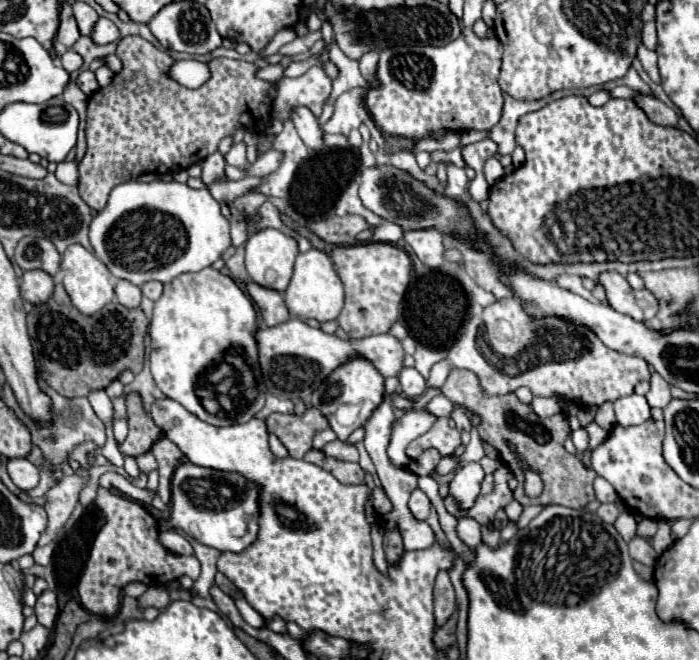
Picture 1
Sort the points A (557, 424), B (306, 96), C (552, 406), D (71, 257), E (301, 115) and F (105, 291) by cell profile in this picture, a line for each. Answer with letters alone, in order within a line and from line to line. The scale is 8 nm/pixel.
A
B
C
D F
E

